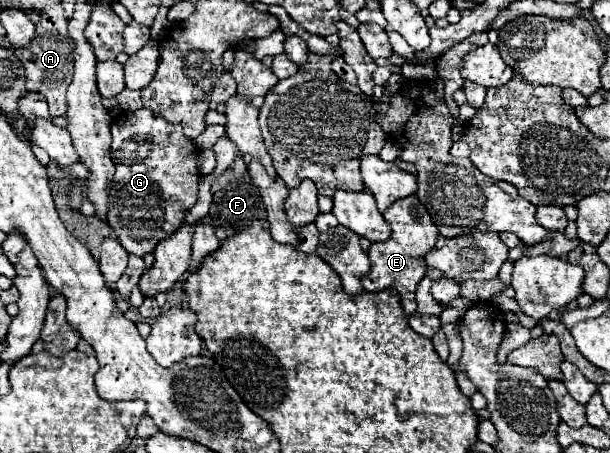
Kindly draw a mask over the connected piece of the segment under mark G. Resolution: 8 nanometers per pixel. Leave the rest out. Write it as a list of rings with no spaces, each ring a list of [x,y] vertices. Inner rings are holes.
[[[147,108],[121,112],[111,124],[111,134],[115,184],[111,184],[109,224],[129,254],[145,256],[153,252],[161,238],[167,238],[181,226],[183,210],[195,204],[201,178],[197,168],[199,150],[181,132],[181,126],[149,114]]]

